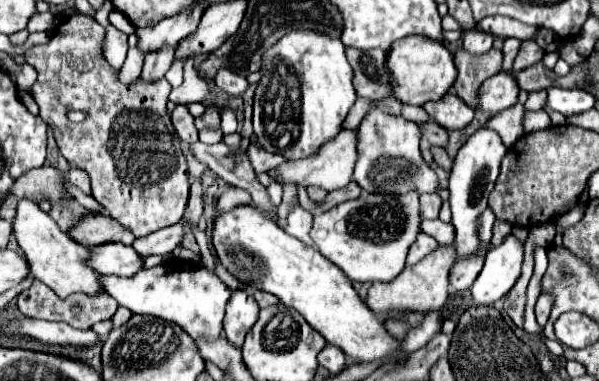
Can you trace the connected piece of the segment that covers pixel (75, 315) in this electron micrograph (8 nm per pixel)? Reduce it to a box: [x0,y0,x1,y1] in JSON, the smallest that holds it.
[18,280,118,330]

